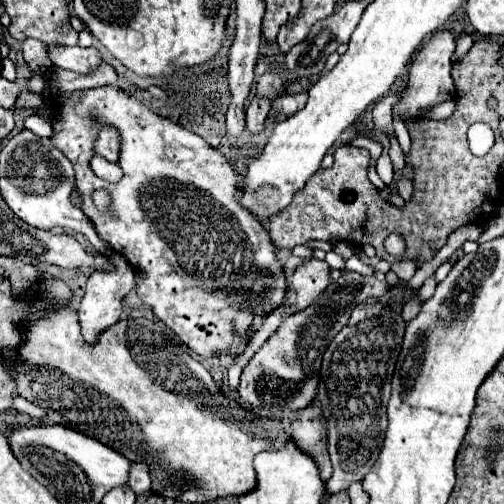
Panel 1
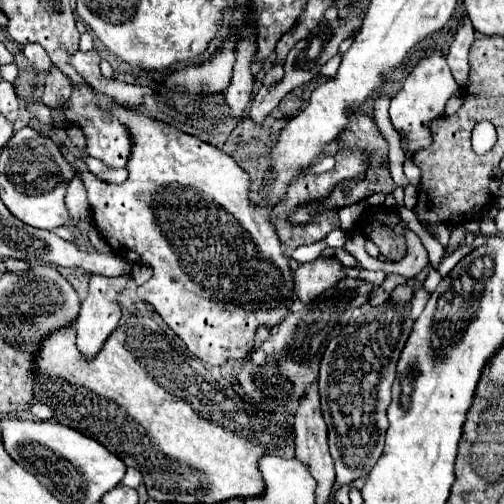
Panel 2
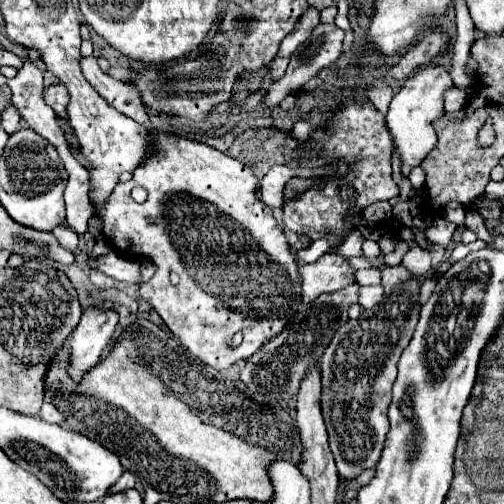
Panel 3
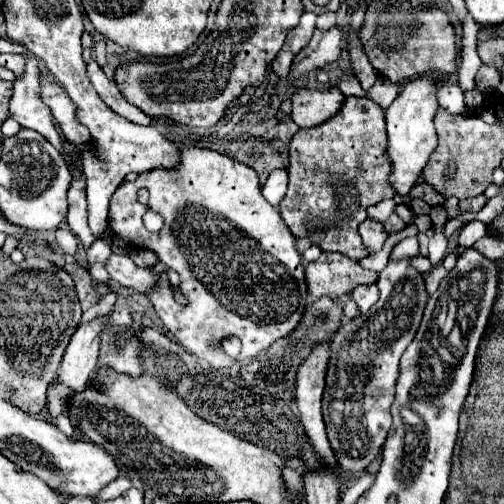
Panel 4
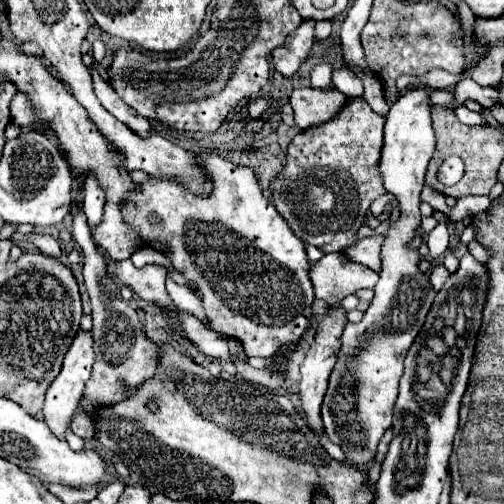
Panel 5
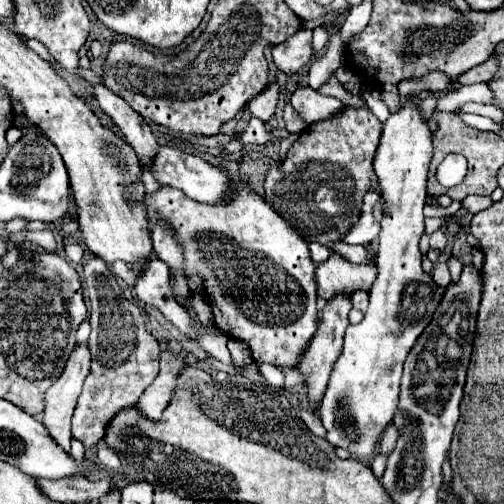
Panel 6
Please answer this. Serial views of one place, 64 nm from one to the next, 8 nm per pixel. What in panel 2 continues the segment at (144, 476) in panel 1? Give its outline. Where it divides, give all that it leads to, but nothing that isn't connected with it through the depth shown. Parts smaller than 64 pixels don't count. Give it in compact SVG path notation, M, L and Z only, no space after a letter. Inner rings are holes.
M128 468L126 476L124 476L124 480L122 480L122 484L132 486L132 488L138 488L142 482L144 482L144 480L142 480L142 472L140 472L138 468Z

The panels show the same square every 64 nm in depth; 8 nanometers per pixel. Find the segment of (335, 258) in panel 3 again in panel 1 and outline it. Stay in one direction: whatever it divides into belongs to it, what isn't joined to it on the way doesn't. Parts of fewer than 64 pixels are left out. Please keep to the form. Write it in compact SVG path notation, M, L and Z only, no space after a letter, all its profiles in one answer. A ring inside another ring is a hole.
M312 258L298 266L292 274L292 288L296 292L296 310L306 310L330 284L330 266L324 260Z

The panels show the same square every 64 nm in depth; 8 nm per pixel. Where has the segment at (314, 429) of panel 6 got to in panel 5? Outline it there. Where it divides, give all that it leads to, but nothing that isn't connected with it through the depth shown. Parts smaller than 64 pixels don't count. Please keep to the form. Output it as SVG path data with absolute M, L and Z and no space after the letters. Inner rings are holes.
M326 434L322 436L322 444L324 444L324 448L326 448L326 452L334 458L334 460L338 460L338 462L344 462L345 454L342 448L338 448L336 444L332 444L328 438L326 438Z

